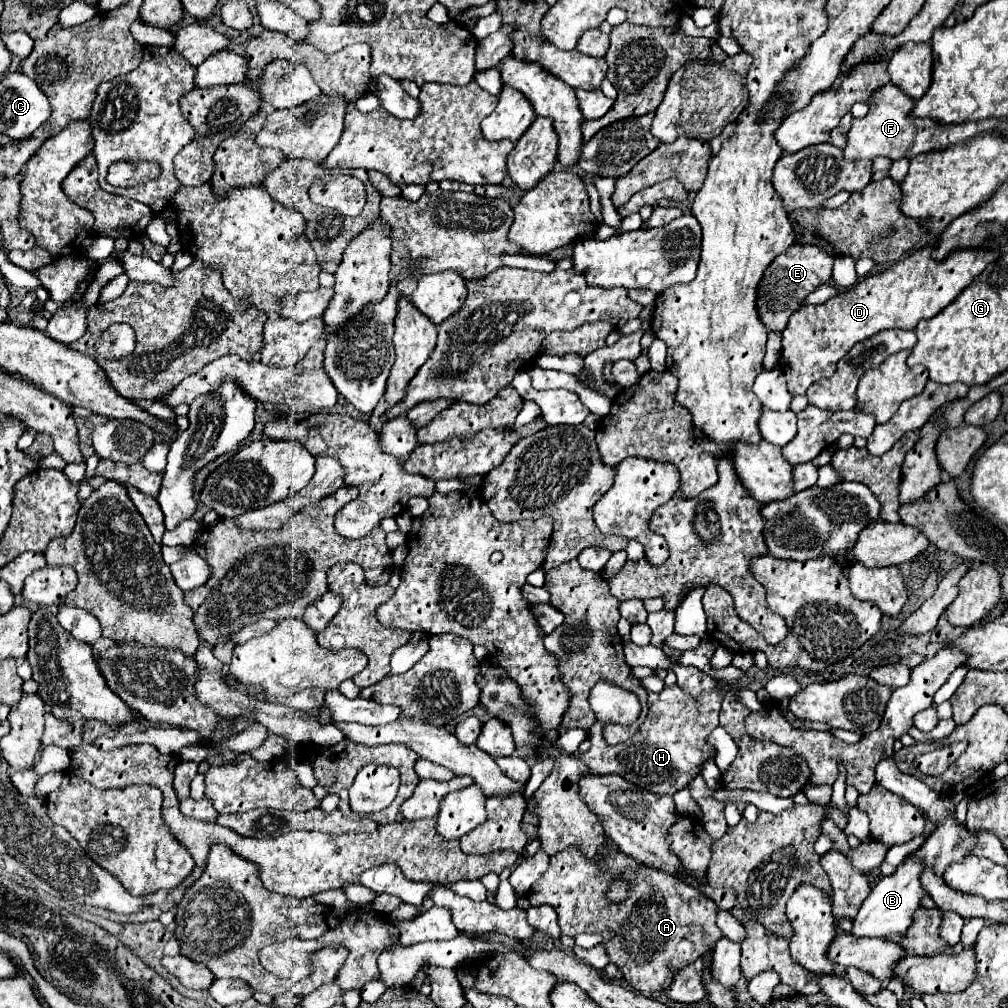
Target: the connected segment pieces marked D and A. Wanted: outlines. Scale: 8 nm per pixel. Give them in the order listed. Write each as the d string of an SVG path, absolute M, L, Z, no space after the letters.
M934 244L912 252L904 262L898 262L884 272L866 276L854 288L840 292L818 306L802 306L794 312L784 328L782 354L778 362L788 380L790 396L806 394L808 386L816 380L830 378L836 372L838 360L850 352L850 348L882 330L900 328L914 330L922 318L932 318L944 310L990 262L998 258L988 250L958 250L950 252L944 262L930 258Z
M612 842L608 844L606 854L608 864L612 864L616 872L634 878L630 898L622 904L614 904L604 898L602 884L606 884L606 878L598 874L596 862L588 860L574 846L550 858L548 870L532 886L528 900L532 906L550 904L558 914L562 934L576 936L580 932L602 932L604 928L614 930L614 940L604 946L610 954L610 962L622 968L628 986L640 994L666 990L672 984L674 968L684 968L694 962L723 937L716 925L718 906L698 888L622 854Z

